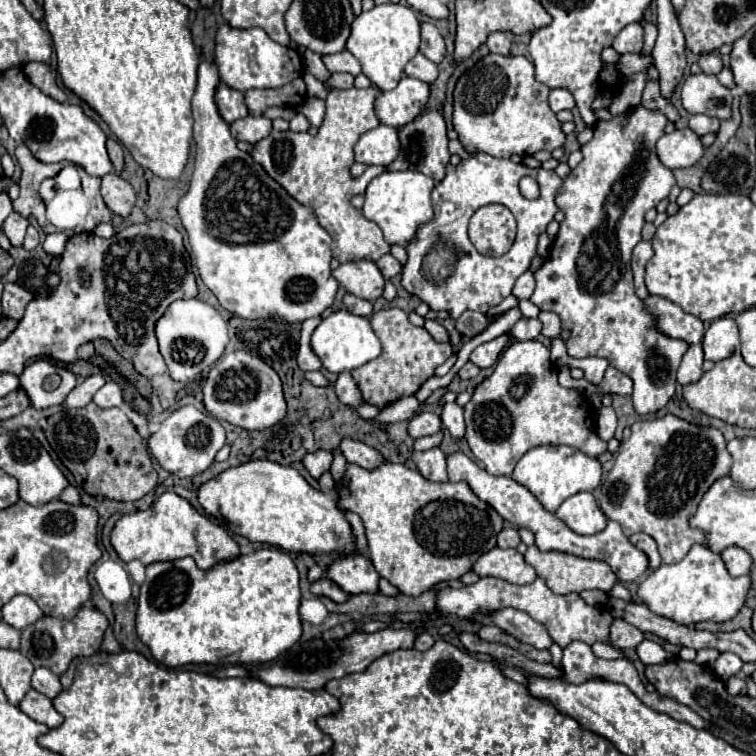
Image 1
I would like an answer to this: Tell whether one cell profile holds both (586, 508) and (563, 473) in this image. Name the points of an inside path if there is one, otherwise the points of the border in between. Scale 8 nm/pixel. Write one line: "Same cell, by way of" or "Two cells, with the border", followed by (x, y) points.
Two cells, with the border (556, 513), (560, 504), (570, 498), (570, 496), (583, 491), (592, 492)

